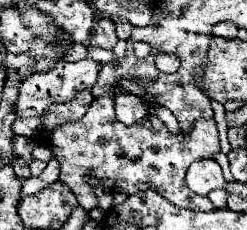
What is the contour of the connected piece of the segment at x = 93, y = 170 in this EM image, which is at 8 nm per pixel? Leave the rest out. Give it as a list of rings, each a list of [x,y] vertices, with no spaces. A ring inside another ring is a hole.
[[[101,96],[93,100],[81,122],[65,122],[65,126],[57,126],[49,138],[49,144],[53,154],[61,160],[61,184],[73,190],[85,210],[97,208],[97,186],[91,186],[91,180],[97,180],[99,186],[109,192],[135,194],[137,190],[155,190],[179,208],[201,212],[215,210],[207,196],[193,194],[185,184],[189,164],[213,158],[221,150],[217,124],[213,120],[199,120],[193,126],[193,132],[179,136],[169,134],[165,124],[155,114],[147,114],[137,124],[125,126],[115,118],[111,96]]]

